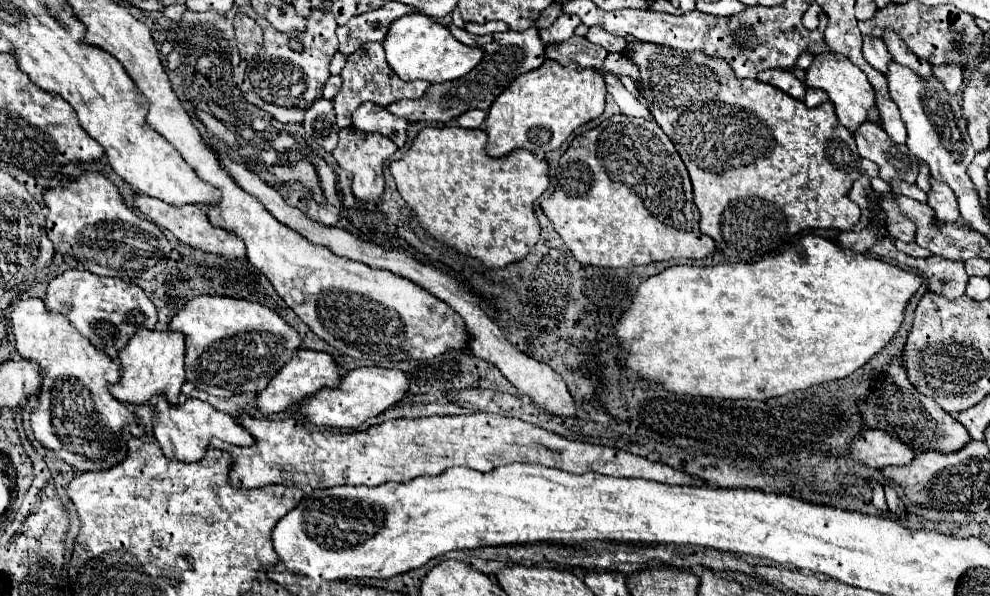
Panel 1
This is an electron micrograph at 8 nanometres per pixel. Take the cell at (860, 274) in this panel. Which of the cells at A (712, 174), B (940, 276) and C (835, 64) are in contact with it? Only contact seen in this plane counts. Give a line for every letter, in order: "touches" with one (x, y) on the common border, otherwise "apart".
A: touches (768, 256)
B: touches (908, 269)
C: apart

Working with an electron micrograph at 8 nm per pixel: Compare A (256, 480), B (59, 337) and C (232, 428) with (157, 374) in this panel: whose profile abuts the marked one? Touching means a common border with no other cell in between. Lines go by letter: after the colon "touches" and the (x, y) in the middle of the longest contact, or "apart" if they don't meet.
A: apart
B: touches (114, 383)
C: touches (166, 399)

